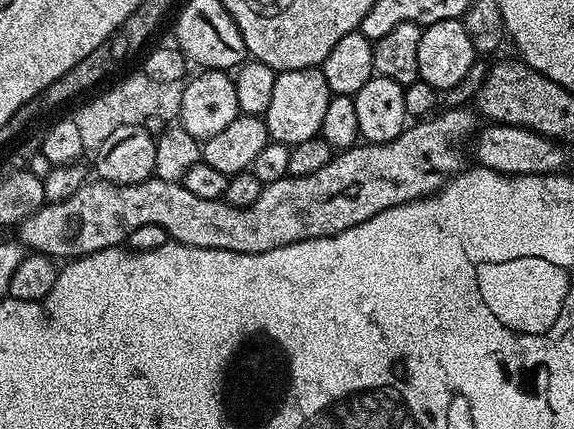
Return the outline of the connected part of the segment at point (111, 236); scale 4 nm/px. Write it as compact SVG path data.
M470 108L443 109L425 120L407 125L402 134L396 136L396 140L355 144L349 150L335 153L331 161L324 164L324 168L312 175L287 176L284 180L276 180L276 184L263 186L260 196L256 196L256 204L244 208L236 208L221 198L204 200L196 196L196 192L188 192L181 181L169 182L152 177L147 182L125 186L90 180L68 200L47 202L40 207L17 227L16 234L25 247L47 254L55 260L73 260L83 254L106 250L109 246L122 246L130 239L132 232L136 232L136 228L144 228L144 224L160 224L160 228L168 231L171 239L180 244L245 254L268 252L272 248L313 238L331 238L368 220L373 214L405 202L414 202L418 198L429 198L438 193L454 175L461 174L464 169L462 141L466 137L467 141L475 133L474 118L475 111Z

